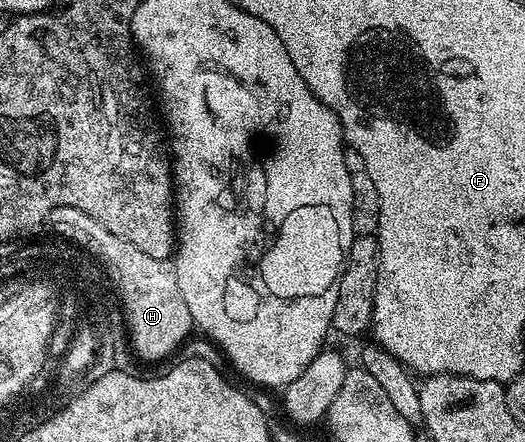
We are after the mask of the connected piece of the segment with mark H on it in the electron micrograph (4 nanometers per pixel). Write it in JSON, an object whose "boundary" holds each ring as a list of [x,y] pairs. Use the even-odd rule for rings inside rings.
{"boundary":[[[62,205],[51,211],[47,219],[55,232],[60,231],[79,240],[79,243],[91,248],[107,264],[108,271],[111,271],[116,284],[119,284],[120,293],[124,295],[125,306],[128,306],[128,317],[132,325],[128,330],[128,337],[131,348],[140,359],[166,358],[194,331],[190,309],[186,309],[186,301],[182,301],[171,262],[150,257],[150,253],[142,253],[142,249],[134,249],[130,241],[114,237],[110,229],[102,229],[102,225],[98,225],[94,217],[82,213],[82,209],[70,209],[70,205]]]}

